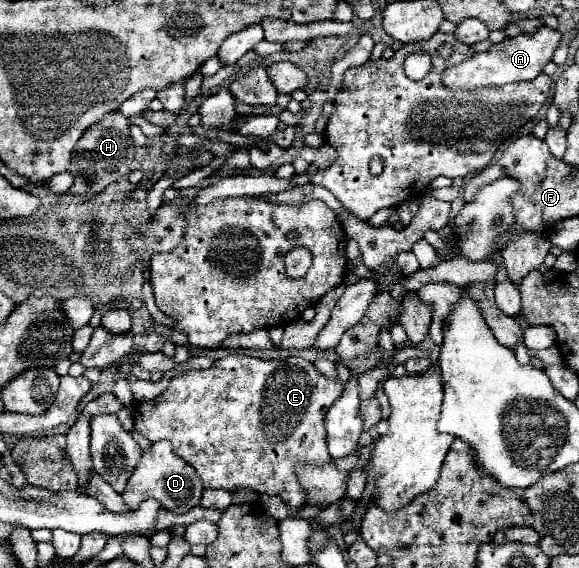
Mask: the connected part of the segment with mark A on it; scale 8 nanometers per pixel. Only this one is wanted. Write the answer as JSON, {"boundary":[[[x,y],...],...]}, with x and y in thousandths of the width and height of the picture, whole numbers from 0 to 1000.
{"boundary":[[[933,46],[922,60],[895,60],[888,67],[874,67],[864,77],[850,77],[839,92],[819,95],[812,106],[770,120],[763,127],[763,148],[781,158],[819,158],[829,151],[867,151],[877,144],[919,141],[953,106],[953,95],[967,77],[967,63],[971,60],[964,53]]]}

